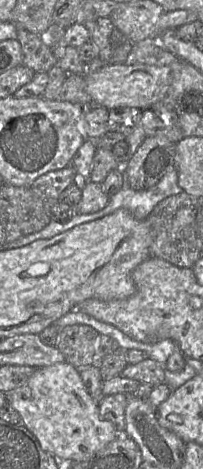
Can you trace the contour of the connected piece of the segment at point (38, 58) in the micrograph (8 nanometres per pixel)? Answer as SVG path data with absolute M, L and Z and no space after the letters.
M18 29L17 40L22 53L22 64L37 72L48 72L56 65L56 58L50 45L41 35L25 29Z

